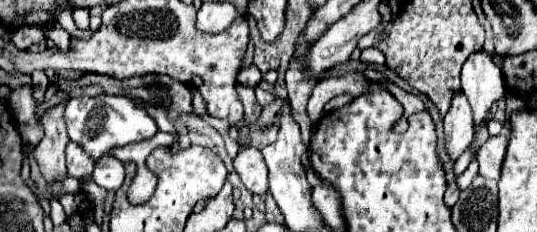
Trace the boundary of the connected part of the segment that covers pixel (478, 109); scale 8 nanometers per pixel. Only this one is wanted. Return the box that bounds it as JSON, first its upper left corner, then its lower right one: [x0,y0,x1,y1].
[462,51,506,157]

